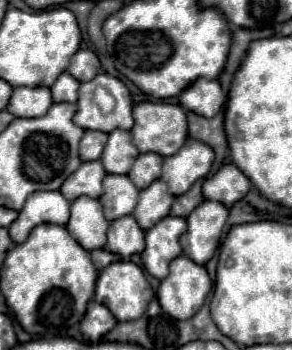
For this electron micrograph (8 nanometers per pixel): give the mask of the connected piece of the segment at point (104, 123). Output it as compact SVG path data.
M97 74L93 80L89 82L83 82L81 88L79 88L79 100L77 100L77 114L73 118L73 122L85 130L99 130L99 132L111 132L115 128L121 128L121 130L131 130L133 126L133 116L131 116L131 110L133 110L133 100L131 100L131 94L127 90L127 86L115 78L115 76L109 76L109 74Z

